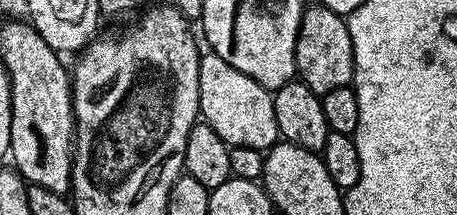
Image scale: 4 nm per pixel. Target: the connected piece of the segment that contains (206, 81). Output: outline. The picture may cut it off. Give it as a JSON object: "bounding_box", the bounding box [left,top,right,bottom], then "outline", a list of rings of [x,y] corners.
{"bounding_box":[199,52,280,152],"outline":[[[210,52],[204,53],[199,60],[199,112],[202,121],[207,122],[209,128],[213,128],[213,132],[217,132],[217,136],[221,136],[221,140],[225,140],[230,147],[248,146],[254,150],[266,152],[280,141],[272,91],[257,84],[257,80],[249,80],[249,76],[245,76],[245,72],[237,72],[237,68],[233,68],[233,64],[225,64],[225,60],[221,60],[221,56]]]}

